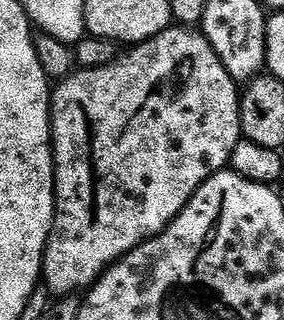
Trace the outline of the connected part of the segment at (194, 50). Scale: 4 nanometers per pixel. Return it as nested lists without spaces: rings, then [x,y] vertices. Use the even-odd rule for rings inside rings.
[[[168,28],[158,38],[141,42],[134,47],[132,54],[123,54],[96,70],[83,70],[72,73],[54,87],[51,99],[51,141],[53,143],[53,229],[51,240],[43,252],[43,273],[41,282],[55,294],[71,294],[90,287],[108,266],[119,261],[144,241],[154,238],[168,226],[183,209],[191,197],[202,188],[213,175],[228,169],[233,148],[241,140],[239,128],[239,100],[241,90],[229,76],[225,64],[209,44],[209,40],[195,28]]]

